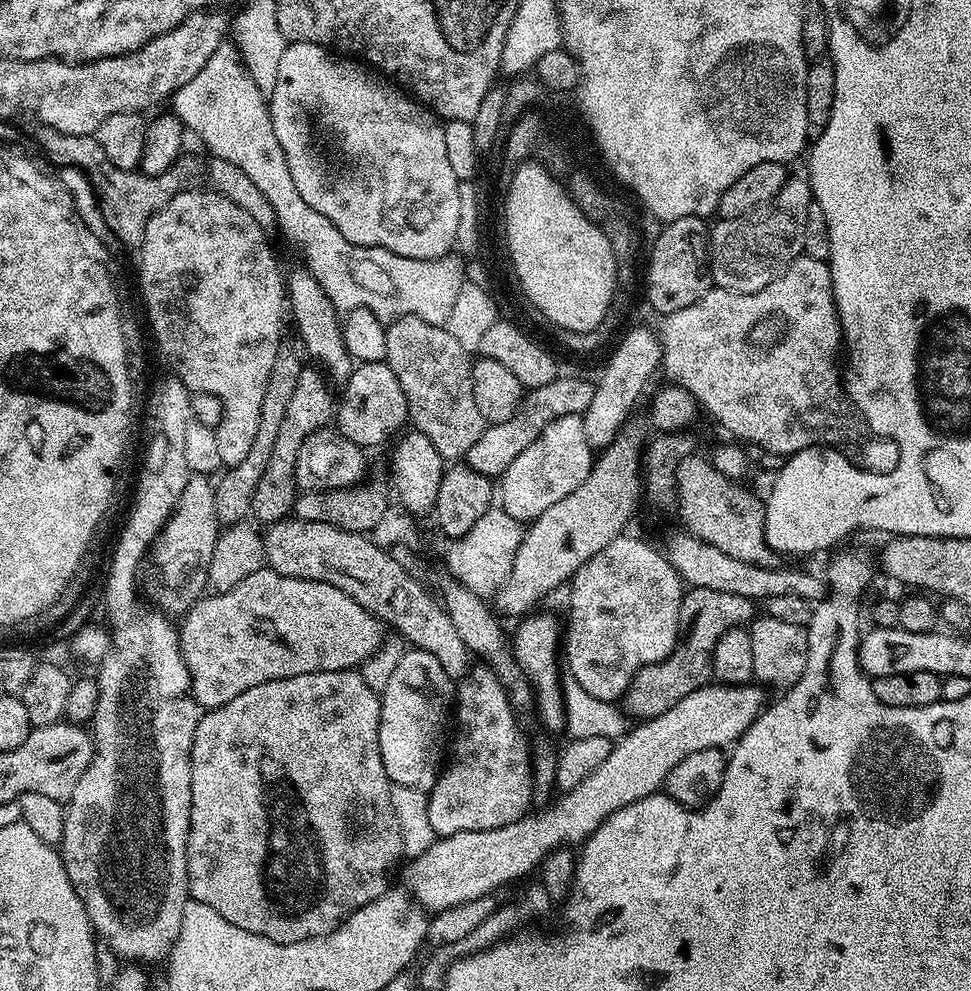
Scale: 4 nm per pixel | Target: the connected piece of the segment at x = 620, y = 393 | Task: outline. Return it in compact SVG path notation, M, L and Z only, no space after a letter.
M632 328L624 336L624 341L612 352L608 369L595 381L590 406L583 412L586 438L594 450L608 448L616 440L621 428L633 419L632 411L644 392L644 387L662 364L660 342L655 331L648 328Z

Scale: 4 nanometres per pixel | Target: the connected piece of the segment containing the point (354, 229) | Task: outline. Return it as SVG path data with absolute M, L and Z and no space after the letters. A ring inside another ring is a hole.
M294 42L288 44L282 54L278 65L278 82L274 82L274 90L268 100L268 113L274 126L274 134L278 134L282 154L286 154L286 166L290 166L294 186L298 186L298 194L302 194L302 199L306 201L306 206L310 206L310 210L318 210L322 218L330 218L330 222L334 222L342 238L355 244L365 244L367 248L391 248L392 251L400 253L401 256L408 256L411 260L438 260L453 251L458 230L460 181L456 179L454 170L450 170L450 162L446 158L446 150L442 144L443 125L438 123L437 117L429 109L416 106L413 97L405 89L355 59L330 52L314 42Z

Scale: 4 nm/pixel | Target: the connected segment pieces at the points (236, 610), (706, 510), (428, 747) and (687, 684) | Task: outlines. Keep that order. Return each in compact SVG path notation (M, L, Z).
M267 566L238 582L234 590L208 594L195 601L184 613L182 623L178 628L180 649L192 676L192 694L204 710L222 706L230 702L230 698L238 698L242 690L250 690L250 686L258 686L262 682L311 672L359 669L386 639L386 628L379 618L358 606L350 594L342 594L338 586L290 578Z
M693 454L682 458L682 466L678 466L676 479L676 499L678 516L684 519L683 527L702 542L710 542L710 546L718 546L722 554L730 554L730 558L738 558L738 562L750 562L763 568L775 568L778 564L777 553L766 542L764 537L764 505L748 488L739 488L739 483L724 476L711 459Z
M421 648L405 650L380 696L380 749L386 774L393 784L426 793L432 791L446 756L444 731L448 724L450 728L453 708L454 680L442 670L442 662Z
M689 587L680 603L681 633L676 649L665 660L656 660L645 668L639 668L623 694L623 711L636 715L637 721L649 720L658 714L666 714L666 710L670 710L674 702L682 702L686 694L710 683L714 676L712 659L714 646L718 646L718 638L722 638L727 628L751 621L754 616L752 608L753 601L738 594L722 594L722 590Z

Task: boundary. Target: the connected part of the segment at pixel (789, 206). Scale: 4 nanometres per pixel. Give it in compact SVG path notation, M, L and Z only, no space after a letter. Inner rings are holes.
M790 178L786 186L772 199L772 203L742 218L717 219L710 228L708 246L710 249L710 280L717 288L724 288L734 294L754 294L770 282L774 282L784 269L789 268L804 251L806 238L806 214L813 204L812 186L807 179Z

